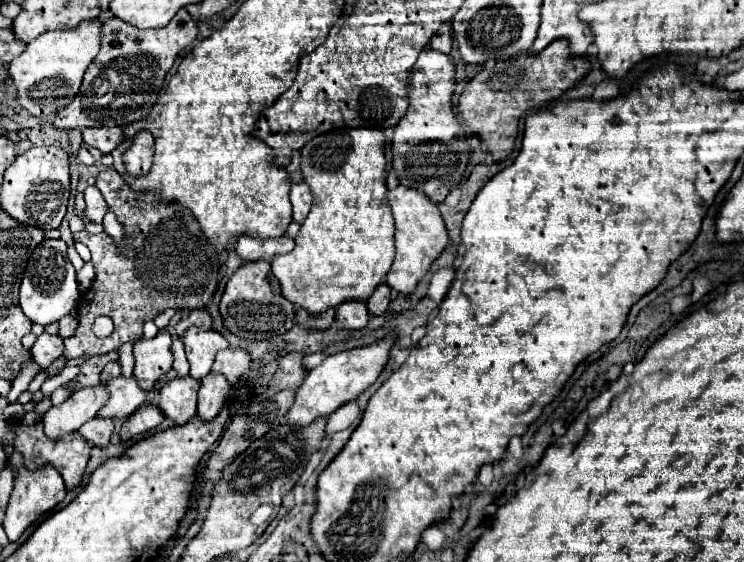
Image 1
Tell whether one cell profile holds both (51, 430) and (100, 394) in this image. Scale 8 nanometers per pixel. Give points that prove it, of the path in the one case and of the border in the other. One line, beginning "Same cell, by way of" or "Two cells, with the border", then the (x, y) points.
Same cell, by way of (95, 404)

